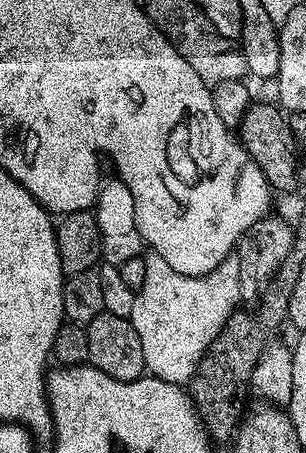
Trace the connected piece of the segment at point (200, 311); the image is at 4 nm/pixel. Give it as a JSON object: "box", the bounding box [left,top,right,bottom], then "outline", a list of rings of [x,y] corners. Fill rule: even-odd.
{"box":[130,250,240,384],"outline":[[[149,250],[143,258],[146,277],[130,318],[138,341],[142,341],[145,368],[167,383],[187,384],[211,343],[221,338],[224,322],[233,318],[232,310],[240,299],[240,261],[226,258],[209,275],[197,277],[174,273],[159,250]]]}

